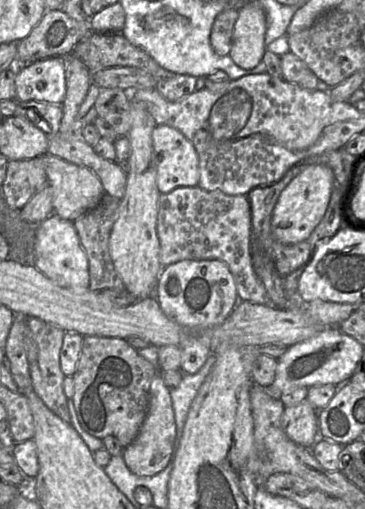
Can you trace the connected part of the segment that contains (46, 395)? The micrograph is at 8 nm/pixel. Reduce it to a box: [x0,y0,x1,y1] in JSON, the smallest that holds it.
[27,317,71,424]

